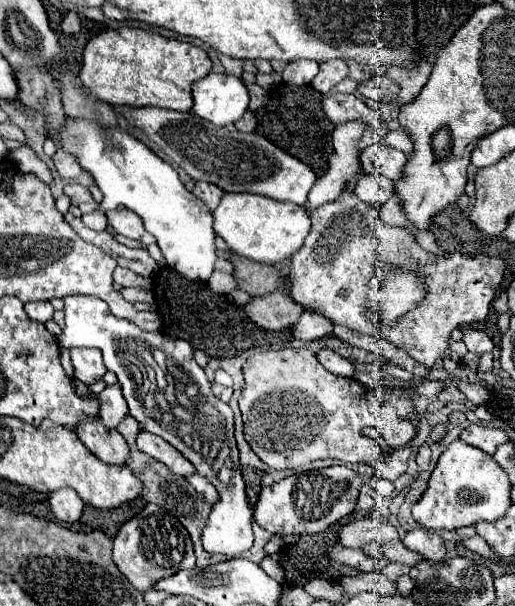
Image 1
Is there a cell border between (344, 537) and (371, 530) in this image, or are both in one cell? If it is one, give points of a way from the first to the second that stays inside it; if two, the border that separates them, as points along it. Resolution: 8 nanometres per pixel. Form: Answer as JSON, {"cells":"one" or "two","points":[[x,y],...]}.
{"cells":"one","points":[[359,535]]}

